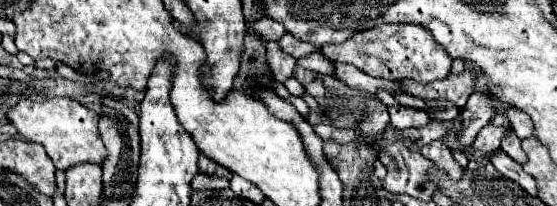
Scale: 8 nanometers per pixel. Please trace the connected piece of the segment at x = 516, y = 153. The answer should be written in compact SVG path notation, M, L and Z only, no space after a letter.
M514 131L512 133L508 133L504 139L502 139L502 151L506 153L506 155L510 155L514 161L518 161L518 163L526 163L526 153L522 151L522 147L520 147L520 139L514 135Z

